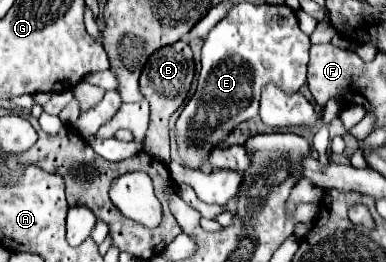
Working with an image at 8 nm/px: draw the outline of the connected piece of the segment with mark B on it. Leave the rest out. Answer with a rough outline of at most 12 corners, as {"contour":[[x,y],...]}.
{"contour":[[184,39],[154,51],[140,91],[150,101],[144,151],[170,163],[170,117],[194,79]]}

